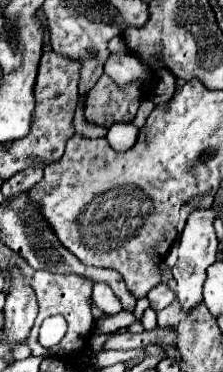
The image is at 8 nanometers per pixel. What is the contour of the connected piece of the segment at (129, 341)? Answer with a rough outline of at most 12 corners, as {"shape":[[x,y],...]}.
{"shape":[[111,335],[103,349],[139,349],[141,335]]}

